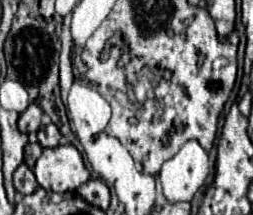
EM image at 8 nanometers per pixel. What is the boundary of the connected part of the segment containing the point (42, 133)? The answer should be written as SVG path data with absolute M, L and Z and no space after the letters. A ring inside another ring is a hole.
M53 122L49 126L41 126L39 132L37 132L37 136L39 136L39 144L43 148L53 148L61 140L61 132L59 132L59 128Z

